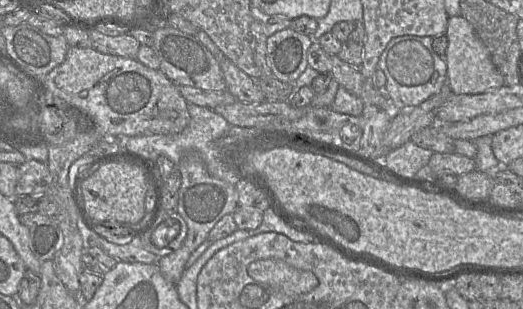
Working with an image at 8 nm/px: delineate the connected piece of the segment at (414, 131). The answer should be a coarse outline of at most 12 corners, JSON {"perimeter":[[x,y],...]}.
{"perimeter":[[447,82],[420,105],[401,110],[383,138],[386,156],[408,141],[434,153],[474,159],[472,141],[431,126],[453,92]]}

